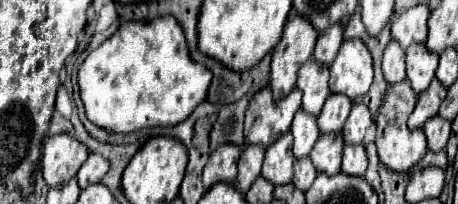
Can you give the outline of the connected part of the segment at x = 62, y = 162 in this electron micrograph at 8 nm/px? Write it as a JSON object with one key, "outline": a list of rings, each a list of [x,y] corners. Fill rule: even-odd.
{"outline":[[[51,135],[43,143],[43,177],[49,187],[63,185],[77,175],[89,157],[87,145],[73,135]]]}

